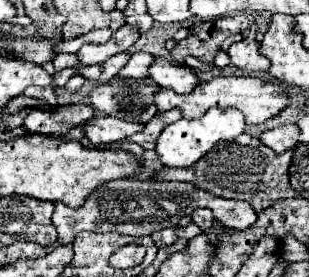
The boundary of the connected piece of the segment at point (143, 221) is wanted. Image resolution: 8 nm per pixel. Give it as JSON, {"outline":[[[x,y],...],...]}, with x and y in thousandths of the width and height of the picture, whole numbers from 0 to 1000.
{"outline":[[[382,646],[350,668],[317,675],[259,755],[227,755],[201,733],[181,733],[181,762],[168,776],[168,805],[188,834],[194,877],[220,884],[239,870],[239,856],[265,834],[304,834],[304,841],[395,841],[395,848],[485,848],[498,834],[576,812],[595,776],[615,776],[641,747],[673,747],[693,769],[693,791],[744,827],[796,827],[822,812],[828,769],[809,733],[796,726],[757,726],[757,718],[718,718],[699,704],[680,704],[660,682],[641,682],[621,661],[583,661],[583,653],[447,653],[447,646]]]}

